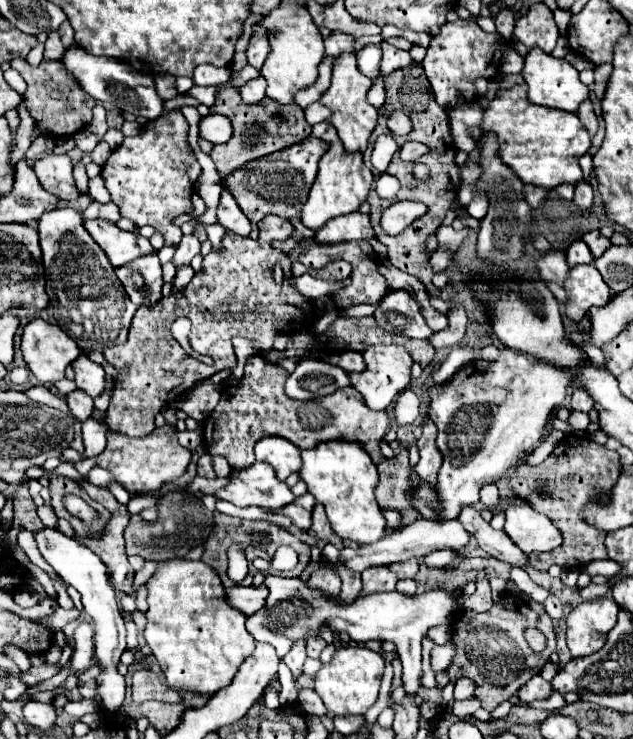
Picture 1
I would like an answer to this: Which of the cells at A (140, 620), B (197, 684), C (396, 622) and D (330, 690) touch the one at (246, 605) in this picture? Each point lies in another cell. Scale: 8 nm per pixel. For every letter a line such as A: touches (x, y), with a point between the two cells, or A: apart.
A: apart
B: touches (232, 605)
C: touches (264, 601)
D: apart

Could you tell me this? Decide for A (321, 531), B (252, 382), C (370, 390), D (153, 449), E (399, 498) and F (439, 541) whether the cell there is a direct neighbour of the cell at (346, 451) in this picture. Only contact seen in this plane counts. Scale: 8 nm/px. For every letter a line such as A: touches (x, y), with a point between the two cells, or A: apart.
A: touches (329, 521)
B: touches (344, 440)
C: apart
D: apart
E: touches (375, 488)
F: touches (375, 541)

